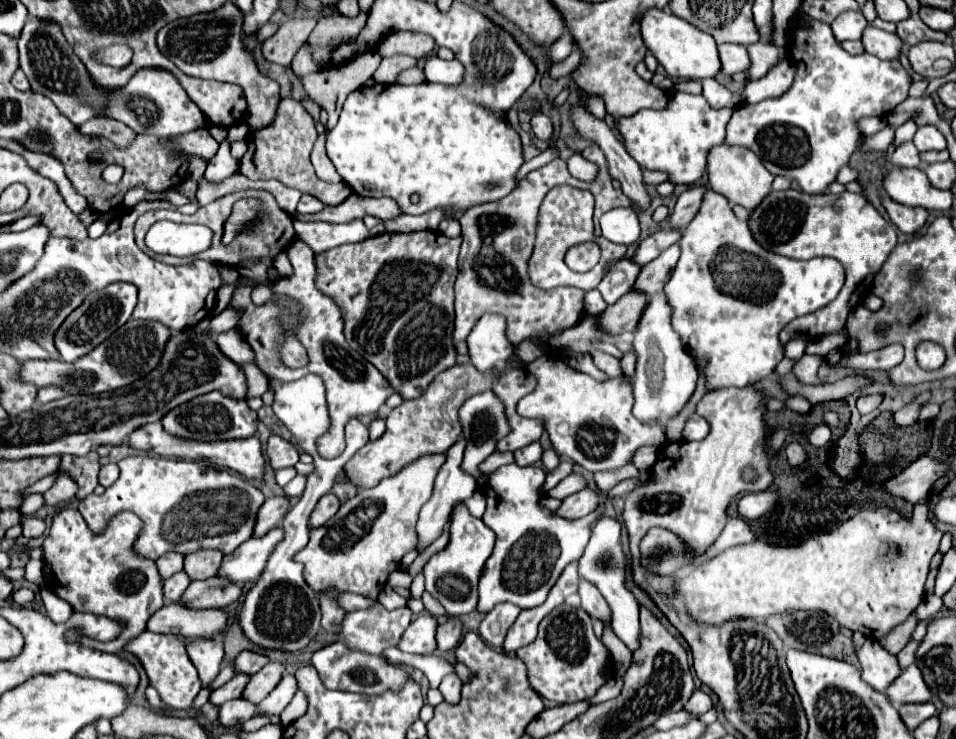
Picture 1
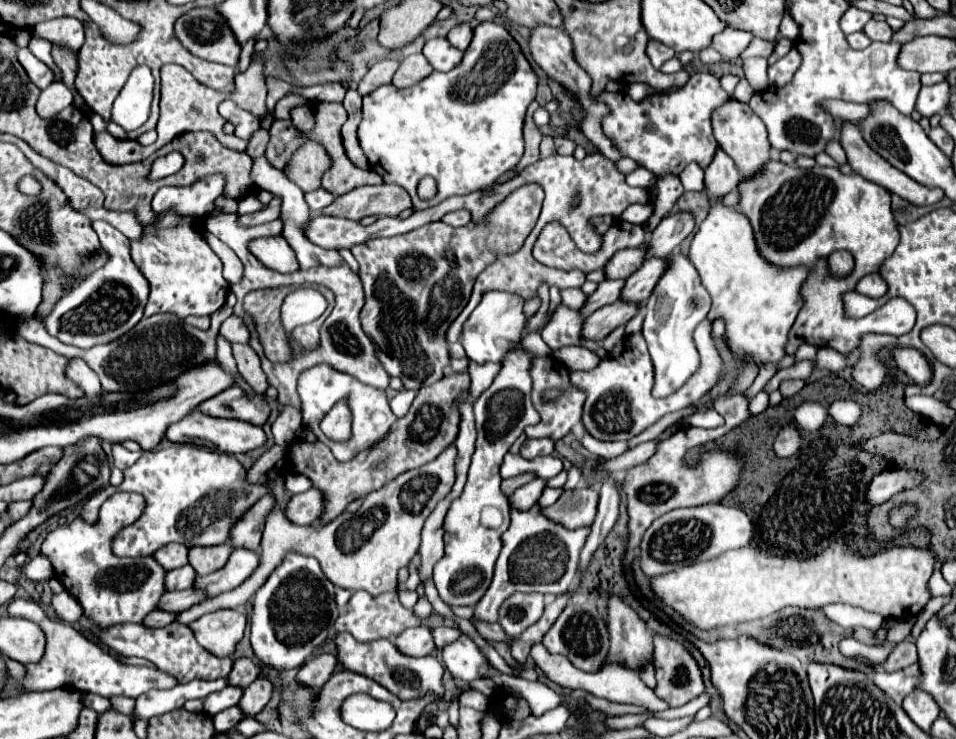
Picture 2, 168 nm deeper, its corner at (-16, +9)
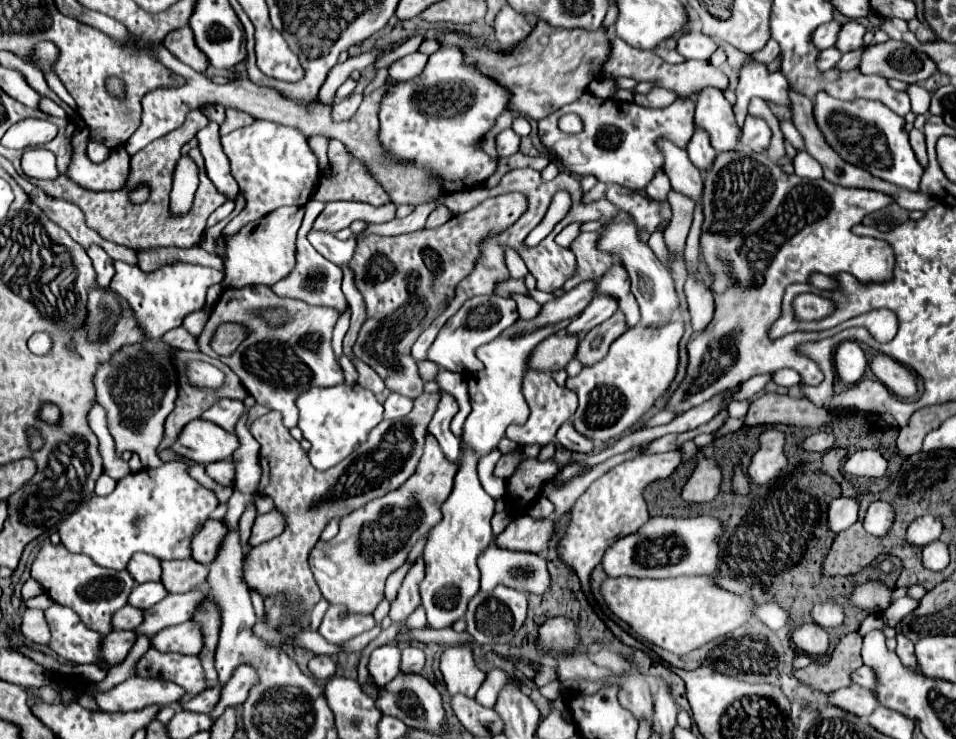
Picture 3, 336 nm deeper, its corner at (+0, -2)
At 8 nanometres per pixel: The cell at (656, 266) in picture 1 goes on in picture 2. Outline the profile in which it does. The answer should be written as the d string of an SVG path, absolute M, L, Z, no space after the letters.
M648 258L644 260L644 264L626 278L624 288L620 292L620 300L632 302L632 304L640 304L646 302L652 288L656 286L656 280L664 274L666 268L666 258Z

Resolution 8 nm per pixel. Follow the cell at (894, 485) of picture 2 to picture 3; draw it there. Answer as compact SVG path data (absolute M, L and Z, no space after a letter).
M838 497L830 503L828 525L832 527L832 531L840 533L858 521L858 511L860 511L860 503L856 497L852 497L852 499L850 497Z

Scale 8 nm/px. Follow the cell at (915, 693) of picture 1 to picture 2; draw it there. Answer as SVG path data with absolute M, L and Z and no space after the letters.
M912 664L912 666L908 666L908 668L902 668L902 670L898 670L898 672L892 672L892 674L872 672L872 682L874 682L882 692L886 692L896 704L902 704L904 696L916 688L918 676L920 676L918 664Z

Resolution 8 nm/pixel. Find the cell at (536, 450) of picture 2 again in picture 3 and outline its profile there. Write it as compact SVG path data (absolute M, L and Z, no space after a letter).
M520 447L520 449L516 449L514 453L502 455L500 461L496 463L494 475L496 475L496 477L502 477L502 479L508 479L510 475L514 475L514 471L518 469L518 465L520 465L524 459L536 457L538 451L540 451L538 447Z

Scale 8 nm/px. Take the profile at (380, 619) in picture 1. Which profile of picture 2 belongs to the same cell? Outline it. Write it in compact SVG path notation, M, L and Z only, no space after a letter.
M354 592L350 602L346 604L346 610L338 616L334 628L336 632L348 632L352 634L358 642L370 642L378 638L396 638L402 630L410 626L418 626L420 618L414 616L412 610L404 608L398 600L396 592L386 592L380 596L370 596L368 592Z

